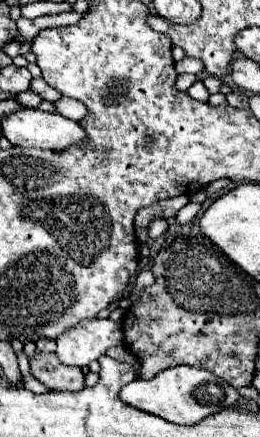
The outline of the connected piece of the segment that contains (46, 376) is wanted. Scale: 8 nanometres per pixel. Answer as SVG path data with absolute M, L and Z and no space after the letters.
M34 353L30 367L32 375L52 391L80 391L86 387L82 369L62 365L54 353Z

